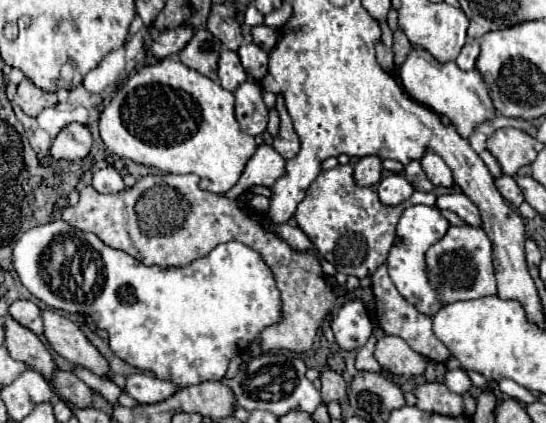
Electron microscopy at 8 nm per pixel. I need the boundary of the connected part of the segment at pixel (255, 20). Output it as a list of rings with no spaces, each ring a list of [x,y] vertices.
[[[251,3],[249,7],[247,7],[247,11],[245,11],[245,19],[243,19],[243,23],[247,25],[247,27],[253,27],[253,25],[261,25],[263,23],[263,15],[255,9],[255,5]]]

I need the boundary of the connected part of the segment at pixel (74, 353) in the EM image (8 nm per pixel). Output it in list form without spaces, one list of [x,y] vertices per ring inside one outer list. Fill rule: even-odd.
[[[47,309],[43,311],[43,323],[45,323],[45,337],[49,345],[67,361],[73,365],[81,365],[89,371],[93,371],[99,377],[109,375],[109,363],[105,357],[97,351],[97,347],[83,335],[79,325],[63,317],[61,313]]]

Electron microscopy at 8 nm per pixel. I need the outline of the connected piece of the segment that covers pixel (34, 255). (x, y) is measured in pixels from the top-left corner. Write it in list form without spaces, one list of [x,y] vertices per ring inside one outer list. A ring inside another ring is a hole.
[[[53,219],[37,225],[21,235],[13,247],[13,267],[21,283],[43,303],[67,313],[91,315],[99,329],[109,333],[109,347],[117,357],[135,369],[151,371],[159,379],[175,381],[179,387],[199,385],[205,381],[221,381],[235,353],[243,351],[265,329],[281,321],[281,293],[277,289],[273,271],[263,257],[245,243],[229,241],[213,247],[205,257],[173,269],[145,267],[125,251],[107,247],[93,233],[81,233],[67,225],[63,219]],[[73,241],[87,241],[103,261],[103,287],[99,293],[83,293],[71,275]]]

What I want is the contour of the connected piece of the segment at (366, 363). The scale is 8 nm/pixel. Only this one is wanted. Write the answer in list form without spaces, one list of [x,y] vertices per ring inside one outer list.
[[[371,335],[371,339],[357,351],[357,359],[355,359],[355,367],[357,369],[361,369],[361,371],[383,372],[373,355],[377,340],[375,335]]]

